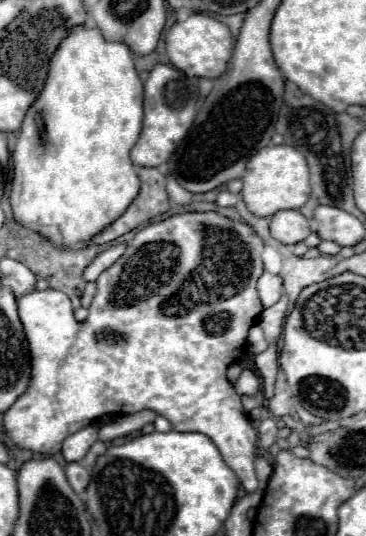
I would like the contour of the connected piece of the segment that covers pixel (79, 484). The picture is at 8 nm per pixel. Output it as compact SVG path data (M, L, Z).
M79 462L67 464L65 466L65 474L67 474L67 480L69 480L71 488L77 494L81 494L87 488L87 484L89 484L89 470L83 464L79 464Z

